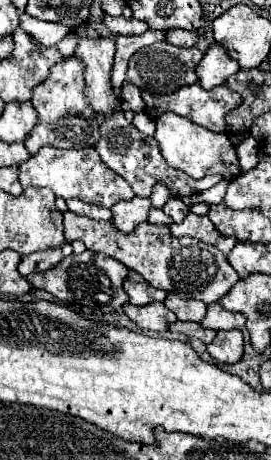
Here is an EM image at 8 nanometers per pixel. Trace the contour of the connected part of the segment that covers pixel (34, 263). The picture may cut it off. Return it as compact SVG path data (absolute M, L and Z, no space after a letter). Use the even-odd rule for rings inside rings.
M64 243L62 247L58 247L58 251L40 251L38 255L26 255L26 259L20 261L18 271L24 277L28 277L30 273L50 271L54 265L58 265L70 253L72 253L72 245L70 243Z

